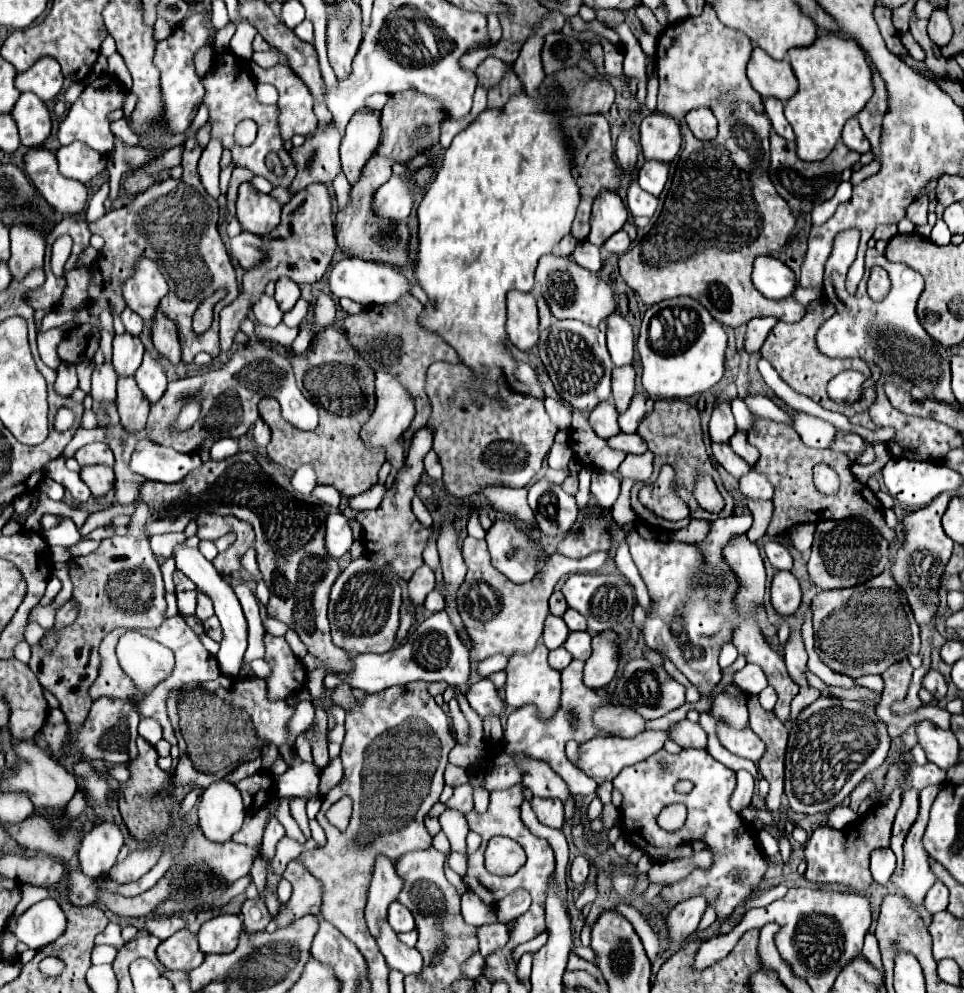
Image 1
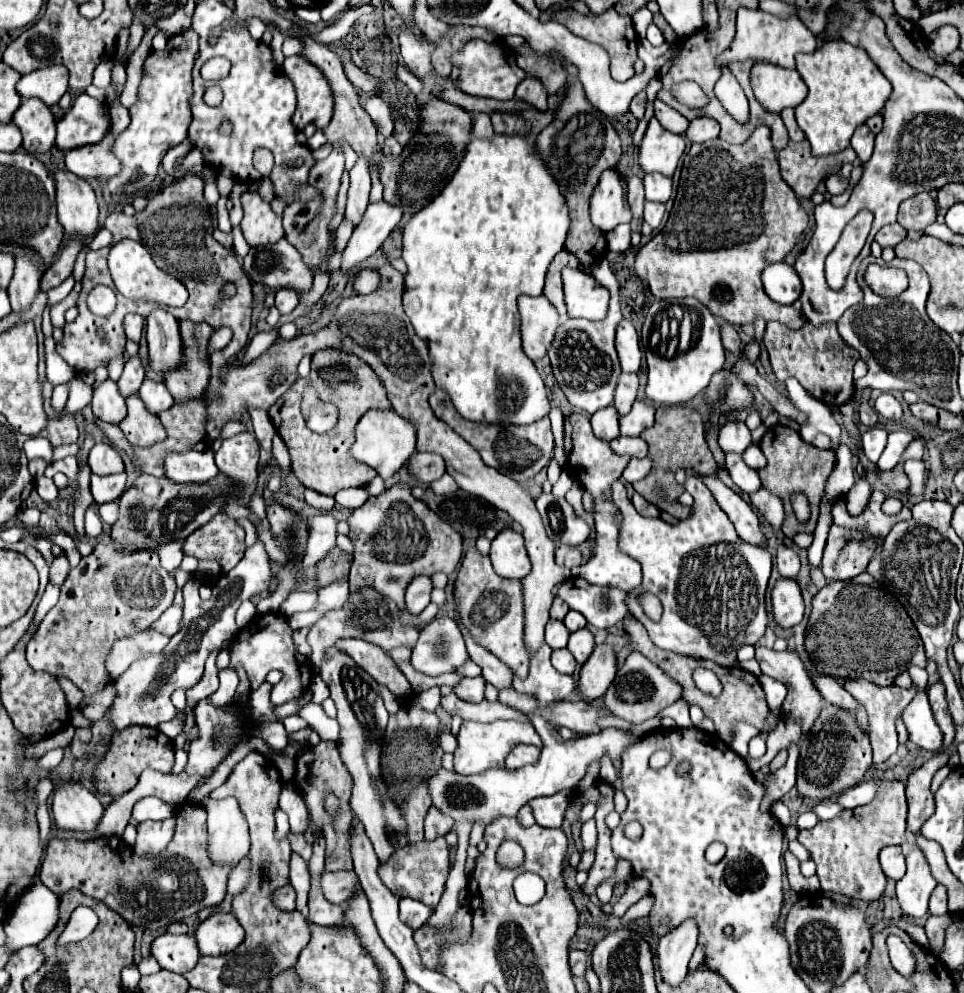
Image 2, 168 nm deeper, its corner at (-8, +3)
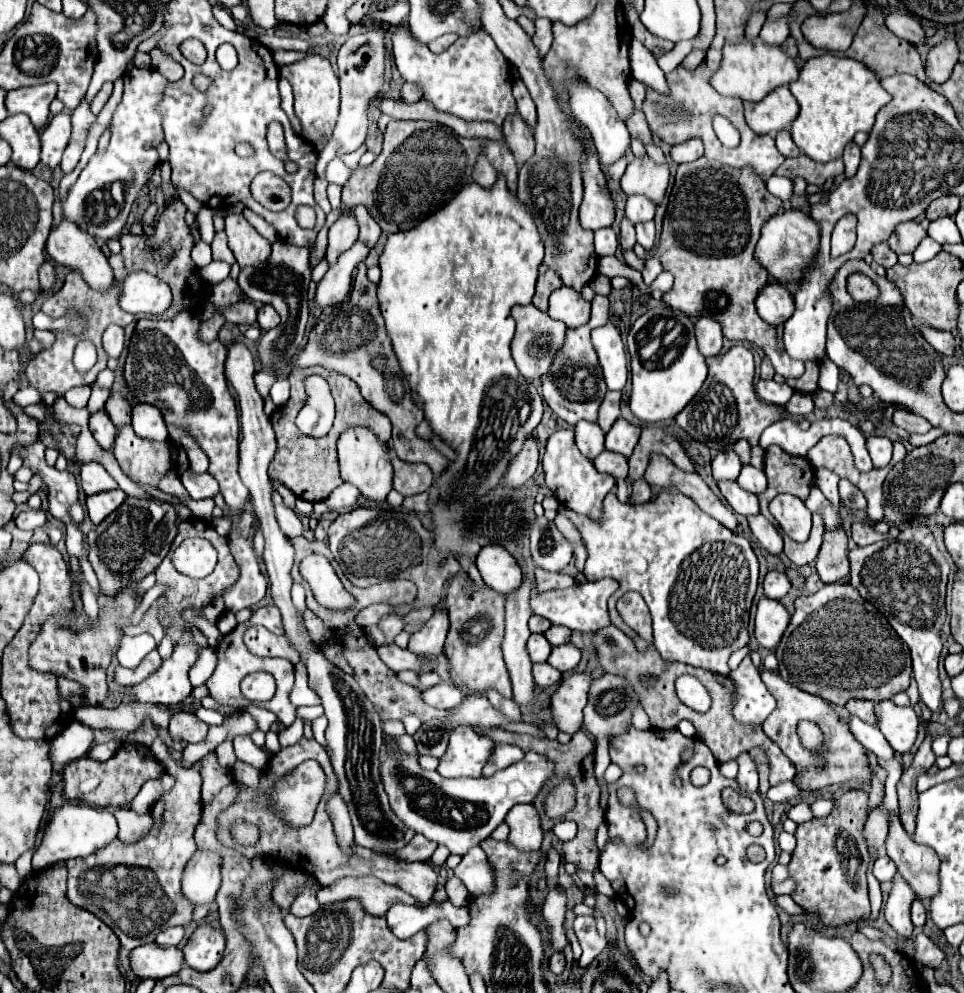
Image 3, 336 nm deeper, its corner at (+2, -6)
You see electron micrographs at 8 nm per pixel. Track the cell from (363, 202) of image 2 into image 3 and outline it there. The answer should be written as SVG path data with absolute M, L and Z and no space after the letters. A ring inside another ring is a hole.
M354 210L342 212L340 218L334 222L334 226L328 232L328 248L326 248L326 260L330 264L336 262L336 258L348 250L358 238L358 226L354 218Z

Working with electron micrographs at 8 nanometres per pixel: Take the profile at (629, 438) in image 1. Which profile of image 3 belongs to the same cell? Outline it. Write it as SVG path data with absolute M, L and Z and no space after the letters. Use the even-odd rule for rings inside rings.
M604 450L594 460L594 466L598 472L612 474L614 478L626 478L626 474L628 474L628 458L624 458L622 454L616 454L616 452L608 452L608 450Z

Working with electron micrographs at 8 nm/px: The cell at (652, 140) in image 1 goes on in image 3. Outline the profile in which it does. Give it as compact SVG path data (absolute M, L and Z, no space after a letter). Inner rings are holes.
M644 154L642 158L634 158L628 164L620 180L620 186L628 196L644 194L658 204L666 192L668 178L670 178L670 166L666 162L656 164L648 154Z

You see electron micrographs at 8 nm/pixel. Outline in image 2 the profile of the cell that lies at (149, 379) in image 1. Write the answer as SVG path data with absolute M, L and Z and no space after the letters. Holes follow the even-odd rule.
M152 379L144 381L144 385L140 389L140 399L144 401L146 409L152 415L160 415L162 411L168 411L174 405L174 399L168 393L166 385L162 381L152 381Z

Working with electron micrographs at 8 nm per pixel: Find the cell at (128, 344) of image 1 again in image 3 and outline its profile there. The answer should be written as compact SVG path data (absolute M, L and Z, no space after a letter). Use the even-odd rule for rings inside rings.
M112 392L104 408L106 408L110 420L112 420L116 426L130 424L130 412L132 412L132 406L130 406L128 398L126 398L122 392Z

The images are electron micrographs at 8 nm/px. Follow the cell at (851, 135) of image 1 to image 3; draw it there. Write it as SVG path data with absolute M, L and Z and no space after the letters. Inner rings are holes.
M850 142L846 148L844 148L844 166L846 166L846 176L852 178L852 174L856 174L858 170L858 164L860 164L860 146L856 142Z

